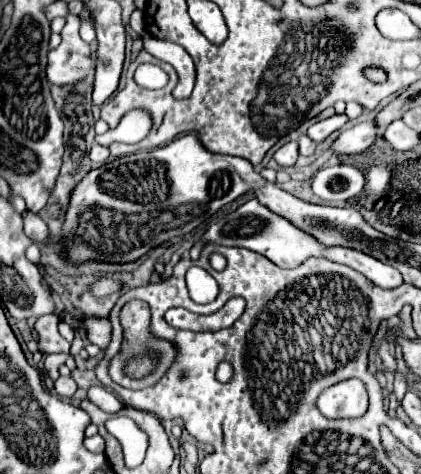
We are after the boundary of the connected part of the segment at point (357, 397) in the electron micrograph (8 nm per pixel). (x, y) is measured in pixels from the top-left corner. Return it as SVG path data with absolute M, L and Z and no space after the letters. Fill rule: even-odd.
M348 379L328 387L318 397L318 409L328 419L354 419L368 409L368 391L360 379Z

